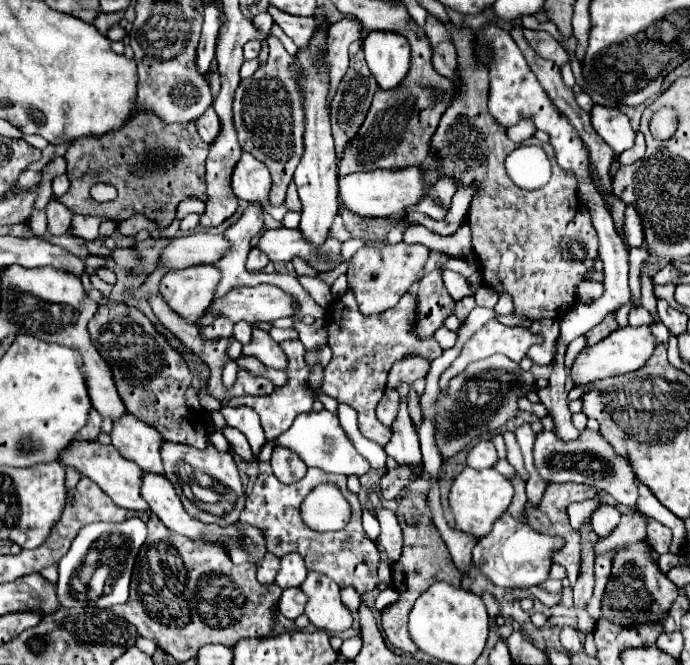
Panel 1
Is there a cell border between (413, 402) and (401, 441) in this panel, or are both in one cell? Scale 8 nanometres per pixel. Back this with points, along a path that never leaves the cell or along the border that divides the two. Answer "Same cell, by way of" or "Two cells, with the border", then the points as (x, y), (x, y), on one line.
Two cells, with the border (407, 397), (407, 407), (409, 409), (409, 415), (411, 416), (413, 424), (415, 425), (417, 430)

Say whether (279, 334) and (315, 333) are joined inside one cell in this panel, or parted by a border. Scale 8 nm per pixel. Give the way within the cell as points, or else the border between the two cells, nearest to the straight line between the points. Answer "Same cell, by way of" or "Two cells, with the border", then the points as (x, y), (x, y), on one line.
Two cells, with the border (273, 327), (295, 328), (298, 331), (298, 339)

